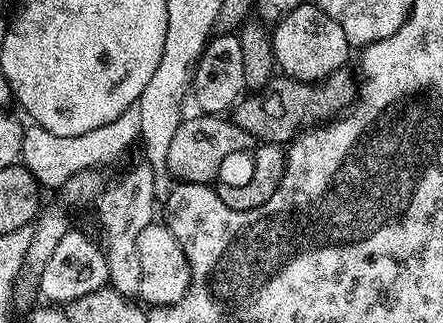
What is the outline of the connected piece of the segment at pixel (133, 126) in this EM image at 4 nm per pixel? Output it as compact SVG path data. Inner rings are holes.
M135 107L126 109L114 122L106 126L98 126L98 130L90 130L86 134L58 135L52 134L44 127L31 123L23 134L23 150L21 163L28 168L43 187L63 187L70 177L79 172L93 170L103 160L118 157L132 143L138 140L138 112Z

